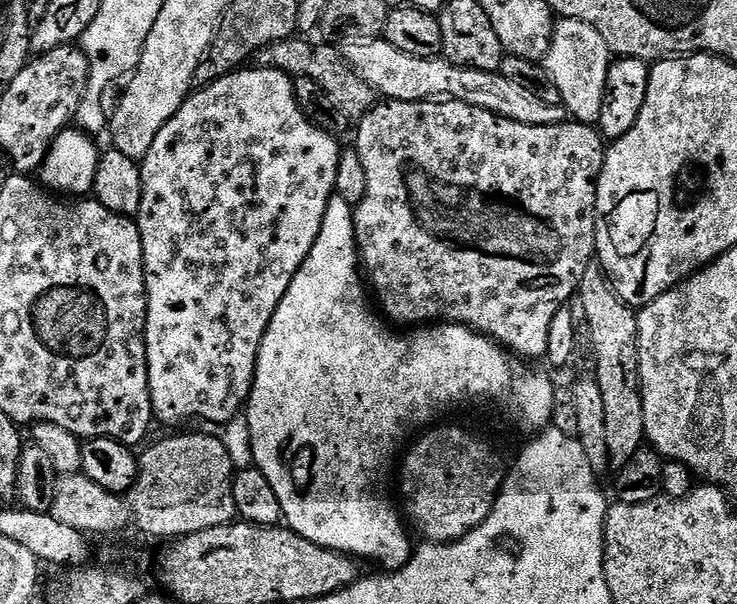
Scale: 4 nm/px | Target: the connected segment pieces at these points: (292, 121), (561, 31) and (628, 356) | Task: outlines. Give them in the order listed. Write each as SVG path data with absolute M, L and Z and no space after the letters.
M245 66L229 72L221 80L215 80L208 87L193 91L177 113L159 130L148 155L140 164L142 198L138 213L138 223L142 234L144 251L144 277L148 295L148 317L144 341L148 359L150 378L150 398L157 421L164 424L184 424L187 420L203 423L226 423L241 415L252 393L252 383L256 377L256 363L262 346L265 330L274 318L274 310L282 302L286 290L294 282L294 276L306 262L318 234L322 230L322 220L326 218L326 208L330 198L337 191L336 179L340 176L340 144L328 132L323 132L316 124L308 121L306 113L300 109L296 97L293 77L277 68Z
M561 19L555 25L552 45L542 61L544 69L558 86L560 102L568 109L569 117L582 124L595 125L602 114L602 102L606 98L608 68L614 59L608 43L590 26L581 20Z
M592 263L582 274L582 282L578 289L578 299L582 306L586 306L586 314L583 316L583 323L588 323L589 332L586 332L587 339L591 340L594 346L594 375L598 382L598 390L602 390L602 398L606 409L606 446L608 447L608 458L613 469L619 470L639 448L645 447L646 422L644 421L644 403L640 393L640 335L638 334L637 309L624 304L622 298L612 289L612 281L606 275L599 263Z

